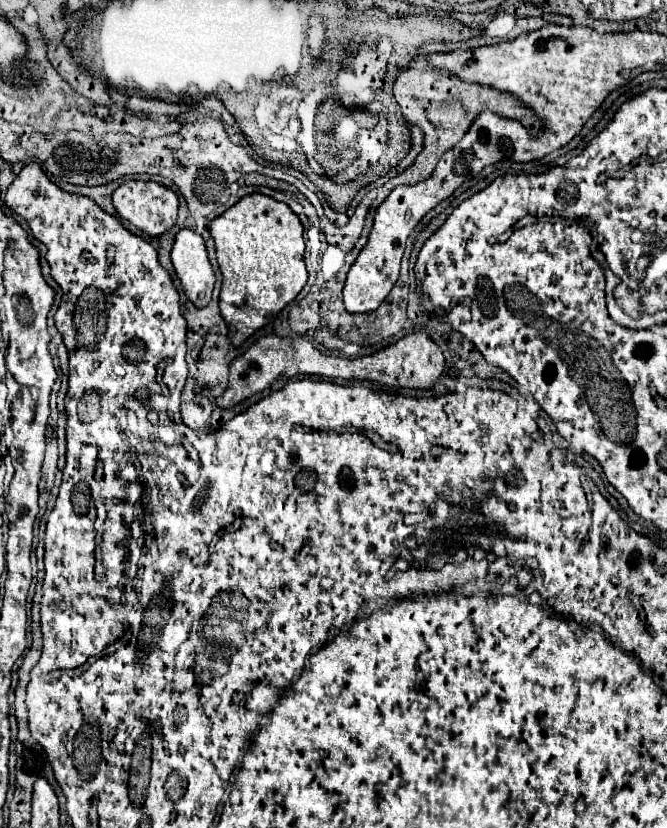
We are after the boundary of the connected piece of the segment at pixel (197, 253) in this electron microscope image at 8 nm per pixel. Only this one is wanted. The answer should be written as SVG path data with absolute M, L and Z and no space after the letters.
M180 228L174 238L172 264L186 290L188 300L198 308L206 306L212 298L214 270L208 262L202 236L190 228Z

